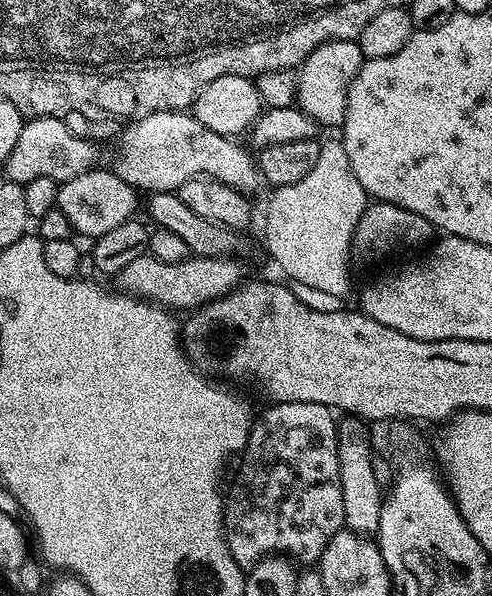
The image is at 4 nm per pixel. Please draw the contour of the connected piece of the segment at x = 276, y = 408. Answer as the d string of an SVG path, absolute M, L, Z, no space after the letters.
M280 401L267 404L267 409L262 414L253 418L250 426L250 437L246 441L246 448L240 454L242 462L238 465L238 481L228 485L228 492L224 497L222 506L222 529L226 533L228 551L232 551L232 559L243 571L249 570L258 561L263 561L265 557L271 555L281 555L290 558L291 561L302 567L310 567L322 558L324 547L332 539L332 535L339 533L344 528L344 495L340 491L340 459L338 458L338 427L335 414L331 406L321 405L320 403L300 403L299 401Z

